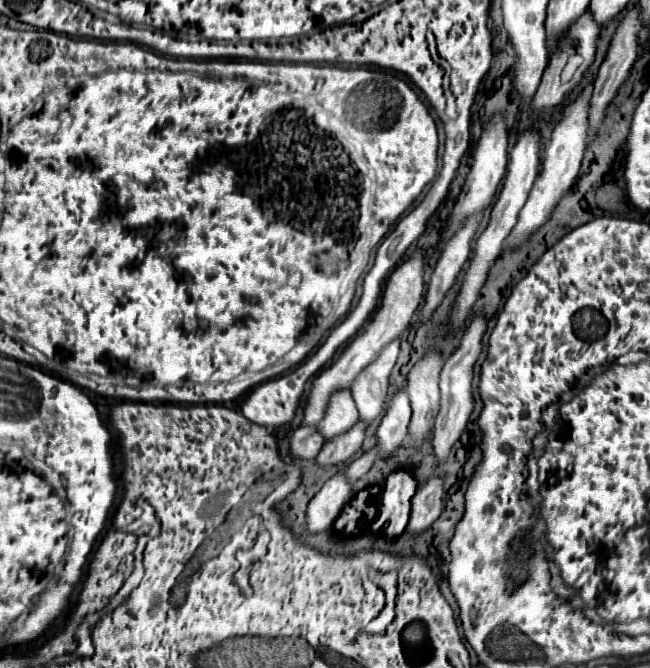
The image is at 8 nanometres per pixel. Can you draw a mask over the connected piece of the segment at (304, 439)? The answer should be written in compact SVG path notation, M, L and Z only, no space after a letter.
M310 425L298 427L290 439L290 451L294 457L300 459L314 459L322 449L322 445L324 439L322 435L318 435L318 427L310 427Z

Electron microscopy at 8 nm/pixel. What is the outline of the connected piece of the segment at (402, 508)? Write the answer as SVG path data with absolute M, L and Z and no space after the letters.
M400 467L388 475L382 489L380 513L372 525L372 531L384 533L386 537L398 537L410 519L410 503L416 495L418 481L410 467Z

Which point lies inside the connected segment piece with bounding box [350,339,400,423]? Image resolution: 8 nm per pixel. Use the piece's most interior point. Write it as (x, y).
(370, 389)

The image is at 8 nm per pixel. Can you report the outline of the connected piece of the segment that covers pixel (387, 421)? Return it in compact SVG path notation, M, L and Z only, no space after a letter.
M398 389L390 401L390 407L386 409L386 413L380 421L378 431L376 431L378 449L380 449L382 457L392 455L406 439L410 413L412 411L410 411L410 399L406 395L406 389Z

